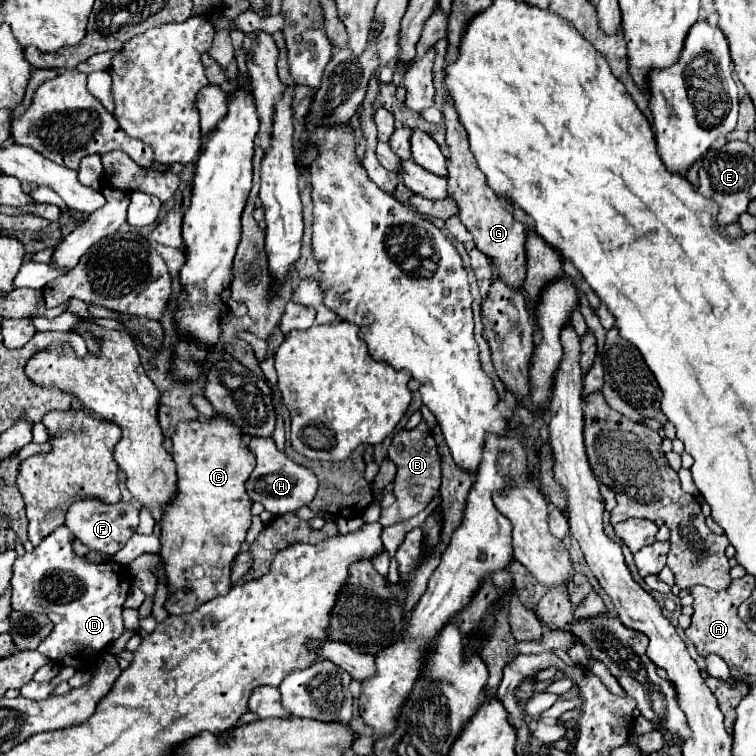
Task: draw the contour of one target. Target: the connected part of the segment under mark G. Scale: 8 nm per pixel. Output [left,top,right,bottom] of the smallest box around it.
[443,95,527,289]

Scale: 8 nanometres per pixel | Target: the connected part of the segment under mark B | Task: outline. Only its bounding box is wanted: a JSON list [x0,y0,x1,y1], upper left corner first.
[379,421,441,527]

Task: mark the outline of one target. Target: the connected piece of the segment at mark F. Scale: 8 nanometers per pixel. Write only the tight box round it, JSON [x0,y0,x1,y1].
[65,499,139,555]

